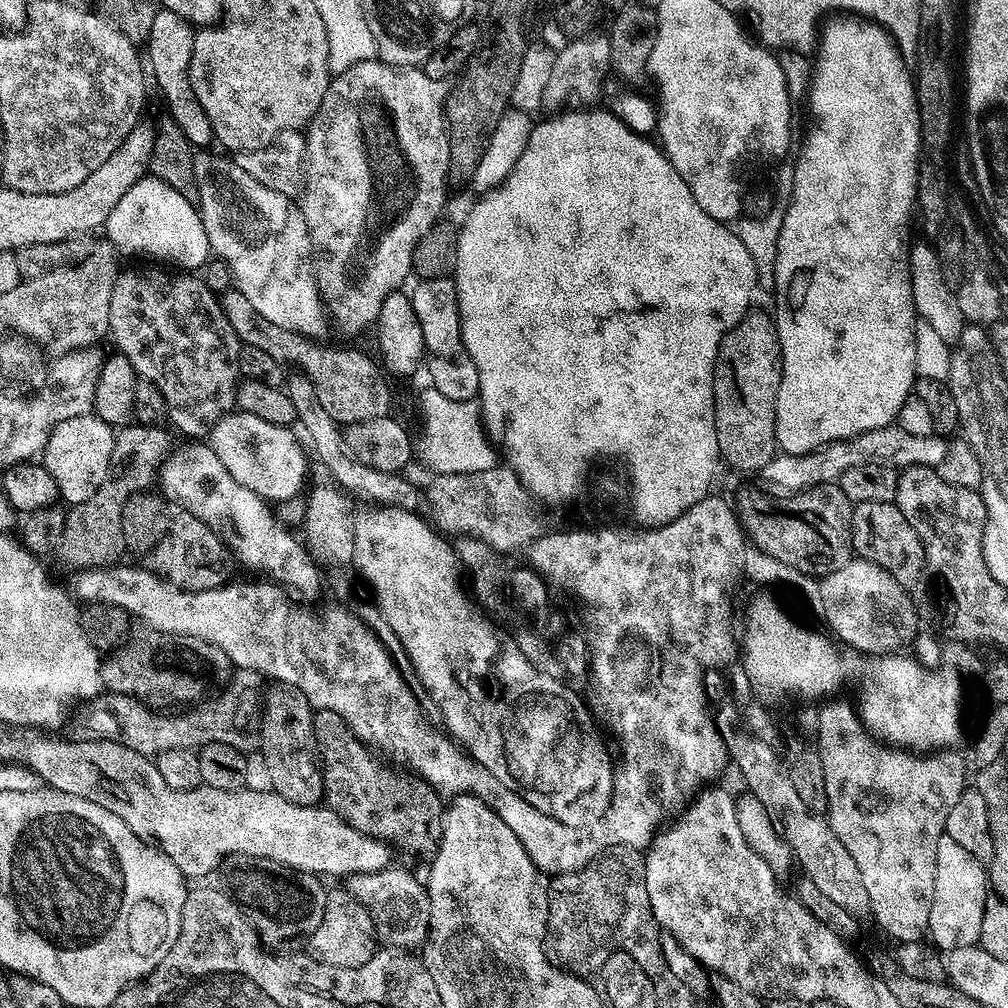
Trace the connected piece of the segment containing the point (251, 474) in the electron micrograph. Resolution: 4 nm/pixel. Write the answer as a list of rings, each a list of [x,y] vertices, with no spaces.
[[[233,410],[220,417],[211,430],[210,447],[230,478],[269,502],[288,500],[304,484],[308,460],[291,427],[275,425],[252,413]]]

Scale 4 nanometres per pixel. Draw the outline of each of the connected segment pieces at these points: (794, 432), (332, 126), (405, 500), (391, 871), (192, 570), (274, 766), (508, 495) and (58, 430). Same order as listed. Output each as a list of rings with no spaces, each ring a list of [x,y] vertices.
[[[851,14],[841,16],[841,20],[832,20],[825,28],[823,25],[818,36],[818,51],[814,56],[816,69],[812,72],[812,85],[808,88],[808,112],[812,115],[812,129],[800,148],[796,169],[791,169],[790,172],[793,190],[783,209],[784,221],[781,223],[781,233],[778,234],[774,319],[780,343],[782,375],[776,399],[776,447],[781,453],[790,455],[804,455],[835,440],[891,425],[898,410],[902,410],[902,402],[913,395],[918,379],[914,366],[914,338],[918,317],[908,269],[908,227],[912,224],[912,211],[914,214],[918,208],[917,187],[922,173],[922,127],[916,86],[908,85],[908,76],[904,76],[904,68],[900,68],[900,60],[896,60],[896,52],[892,52],[892,44],[888,44],[888,36],[884,36],[884,32],[868,28],[868,24],[856,24]]]
[[[367,60],[350,66],[350,70],[337,72],[329,79],[328,89],[322,98],[322,106],[314,114],[314,118],[306,125],[306,139],[304,155],[306,163],[304,169],[304,186],[298,200],[298,207],[308,227],[312,239],[314,253],[314,271],[316,274],[316,288],[320,291],[320,302],[329,321],[336,323],[340,332],[348,336],[356,336],[375,325],[378,314],[382,310],[382,302],[390,298],[394,291],[403,289],[404,279],[412,272],[414,246],[440,219],[440,211],[444,208],[444,191],[450,188],[448,178],[448,163],[450,162],[450,146],[448,133],[444,123],[444,102],[448,98],[450,88],[445,81],[426,78],[426,74],[419,67],[395,69],[383,60]]]
[[[296,371],[287,377],[286,391],[294,404],[296,420],[301,426],[305,436],[310,440],[319,460],[332,472],[333,481],[345,491],[352,490],[356,495],[374,504],[382,506],[399,506],[408,511],[415,511],[419,502],[421,505],[422,494],[403,475],[391,472],[375,471],[372,467],[359,463],[353,456],[353,452],[345,444],[341,427],[322,409],[318,401],[317,391],[311,379],[303,372]]]
[[[387,866],[381,868],[379,872],[357,872],[347,877],[346,887],[348,893],[362,906],[366,906],[366,910],[370,914],[370,918],[376,927],[377,937],[381,941],[384,940],[385,945],[391,946],[396,950],[416,950],[421,947],[428,938],[428,890],[416,876],[411,876],[404,868],[394,868]]]
[[[181,511],[173,515],[172,527],[168,529],[168,533],[147,553],[146,564],[163,580],[198,594],[202,590],[219,588],[229,579],[228,556],[230,558],[229,549],[210,526],[204,525],[188,512]]]
[[[273,683],[262,700],[264,718],[258,726],[264,731],[264,748],[267,749],[270,769],[266,780],[271,791],[302,807],[319,805],[324,800],[324,773],[318,759],[316,731],[312,721],[314,709],[299,687],[291,683]]]
[[[497,466],[491,468],[490,470],[482,470],[481,472],[475,472],[474,474],[446,474],[445,472],[433,475],[431,477],[432,481],[428,484],[428,494],[426,490],[426,506],[428,502],[428,508],[432,511],[432,516],[430,515],[430,520],[433,525],[441,533],[447,534],[449,537],[455,538],[454,536],[473,536],[476,540],[481,540],[484,544],[489,544],[496,552],[510,552],[514,548],[516,550],[523,549],[524,545],[530,543],[537,536],[541,535],[542,528],[540,524],[536,521],[536,516],[532,513],[532,508],[528,503],[530,503],[530,497],[528,491],[524,489],[524,484],[520,479],[517,478],[514,469],[507,466]]]
[[[95,414],[69,418],[54,426],[42,451],[42,463],[50,470],[50,478],[58,482],[60,500],[65,505],[86,502],[106,482],[108,469],[112,467],[112,451],[117,442],[113,425]]]

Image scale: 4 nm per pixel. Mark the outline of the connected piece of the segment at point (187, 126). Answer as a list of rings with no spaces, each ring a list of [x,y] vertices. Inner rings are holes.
[[[160,8],[157,14],[155,14],[149,39],[146,43],[146,49],[148,49],[148,56],[146,52],[146,58],[147,61],[148,58],[150,60],[150,62],[148,61],[148,68],[151,77],[153,74],[157,86],[164,96],[168,108],[167,115],[169,116],[169,119],[172,119],[173,122],[175,122],[175,125],[182,130],[187,140],[193,144],[193,147],[206,148],[209,147],[215,139],[213,127],[210,126],[210,118],[207,117],[205,110],[202,108],[202,102],[197,100],[197,94],[194,92],[194,88],[191,86],[189,78],[189,66],[190,60],[193,58],[195,33],[193,25],[191,25],[188,20],[182,18],[176,11]]]

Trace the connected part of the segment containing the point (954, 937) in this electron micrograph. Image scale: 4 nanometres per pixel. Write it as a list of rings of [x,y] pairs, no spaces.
[[[947,834],[938,838],[934,870],[934,902],[930,906],[928,936],[937,949],[949,952],[958,946],[980,943],[984,907],[990,895],[990,876],[985,865],[979,864],[954,838]]]

